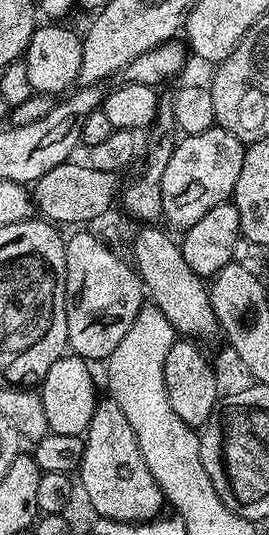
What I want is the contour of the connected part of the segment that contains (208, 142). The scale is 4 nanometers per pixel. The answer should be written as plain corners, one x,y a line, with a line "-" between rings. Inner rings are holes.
221,126
205,129
205,133
183,135
176,142
173,153
169,157
169,165
165,165
165,177
161,177
161,201
163,202
163,219
171,222
178,229
186,229
201,221
213,205
228,202
234,196
237,177
241,177
241,161
245,144
233,133
229,133

